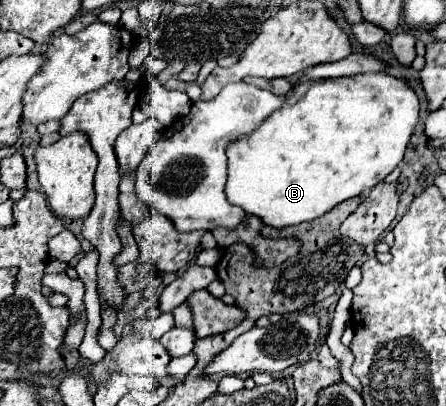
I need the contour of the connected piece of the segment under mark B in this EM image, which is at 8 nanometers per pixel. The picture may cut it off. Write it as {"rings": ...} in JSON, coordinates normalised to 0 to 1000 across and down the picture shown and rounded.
{"rings":[[[825,177],[825,182],[794,182],[794,187],[776,187],[776,192],[740,192],[709,197],[709,202],[691,202],[670,209],[659,232],[643,244],[632,266],[623,266],[619,276],[610,276],[565,330],[543,335],[534,345],[525,345],[511,365],[507,365],[507,384],[511,384],[511,448],[507,448],[507,483],[511,498],[525,507],[538,507],[547,522],[570,527],[587,542],[587,552],[610,557],[610,562],[637,562],[637,557],[659,557],[659,552],[677,552],[677,547],[695,547],[704,537],[726,532],[731,522],[740,522],[740,512],[758,507],[762,498],[807,483],[812,473],[839,463],[843,453],[852,453],[906,389],[906,369],[915,360],[915,345],[928,325],[928,310],[937,300],[937,271],[942,271],[942,251],[937,236],[928,232],[928,222],[906,202],[892,197],[874,182],[861,177]]]}

